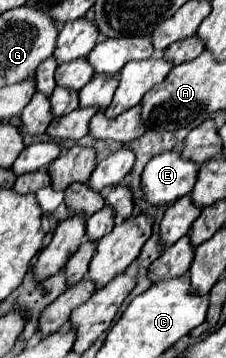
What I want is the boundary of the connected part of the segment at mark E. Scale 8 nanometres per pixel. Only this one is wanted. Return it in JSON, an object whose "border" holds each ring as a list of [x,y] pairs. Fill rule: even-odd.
{"border":[[[168,151],[156,155],[146,165],[140,181],[146,203],[154,207],[172,205],[192,191],[192,185],[196,183],[196,173],[198,165],[184,161],[180,153]]]}

